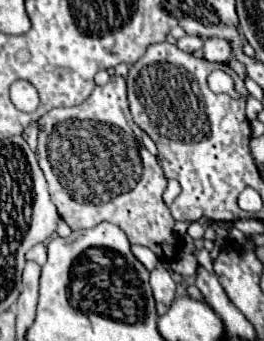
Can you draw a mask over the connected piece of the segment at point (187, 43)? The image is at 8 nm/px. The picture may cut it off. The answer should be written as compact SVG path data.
M185 36L181 40L177 40L177 48L183 52L195 52L203 46L203 40L199 36Z

